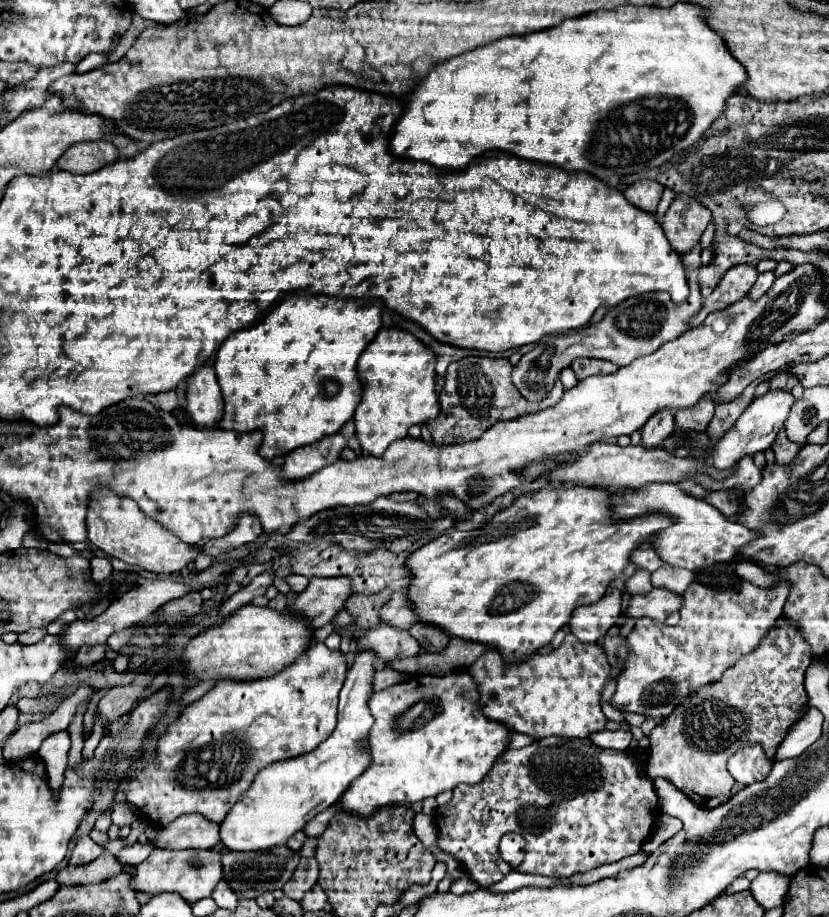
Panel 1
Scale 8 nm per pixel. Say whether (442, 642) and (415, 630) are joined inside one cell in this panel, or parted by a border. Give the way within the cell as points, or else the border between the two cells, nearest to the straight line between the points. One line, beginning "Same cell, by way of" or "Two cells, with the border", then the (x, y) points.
Same cell, by way of (429, 634)

